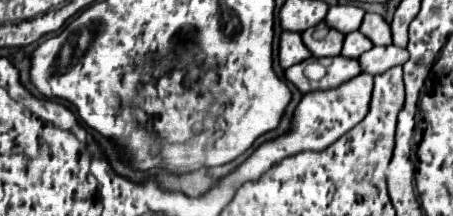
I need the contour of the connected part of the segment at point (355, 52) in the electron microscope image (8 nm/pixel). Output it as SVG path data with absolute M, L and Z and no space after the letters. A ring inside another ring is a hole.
M350 32L344 38L344 46L342 46L342 56L346 58L358 58L360 54L364 54L366 50L370 50L374 44L360 32Z

